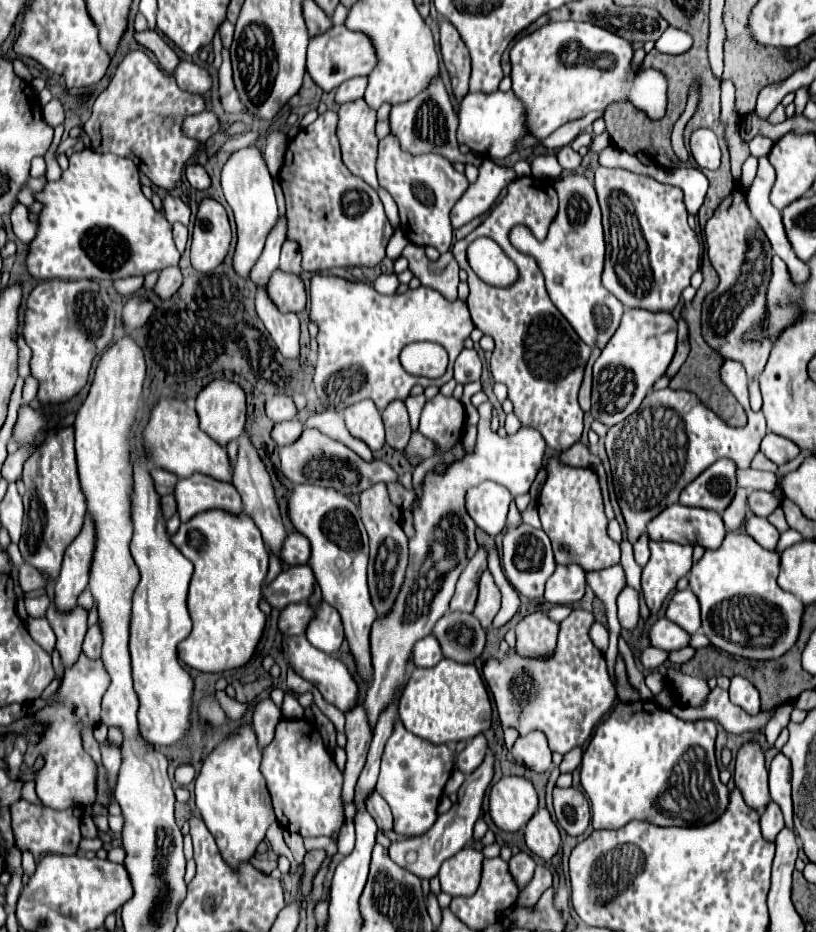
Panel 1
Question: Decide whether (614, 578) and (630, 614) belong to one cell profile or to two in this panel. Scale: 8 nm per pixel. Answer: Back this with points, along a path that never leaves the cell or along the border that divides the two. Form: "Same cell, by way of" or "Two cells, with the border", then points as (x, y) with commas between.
Two cells, with the border (622, 629), (622, 625), (618, 620), (616, 600), (618, 600), (618, 594), (629, 584)

